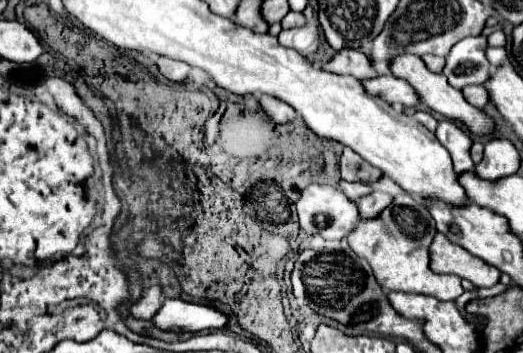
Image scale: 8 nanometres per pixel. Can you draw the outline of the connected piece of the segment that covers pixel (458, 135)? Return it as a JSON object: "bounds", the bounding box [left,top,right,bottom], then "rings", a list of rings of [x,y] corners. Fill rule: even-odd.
{"bounds":[435,119,475,175],"rings":[[[445,119],[445,121],[439,123],[435,135],[441,141],[441,145],[449,151],[449,155],[453,159],[453,167],[455,167],[455,171],[459,175],[473,169],[475,163],[471,161],[471,155],[469,155],[471,139],[469,139],[469,135],[463,129],[459,129],[453,121]]]}

